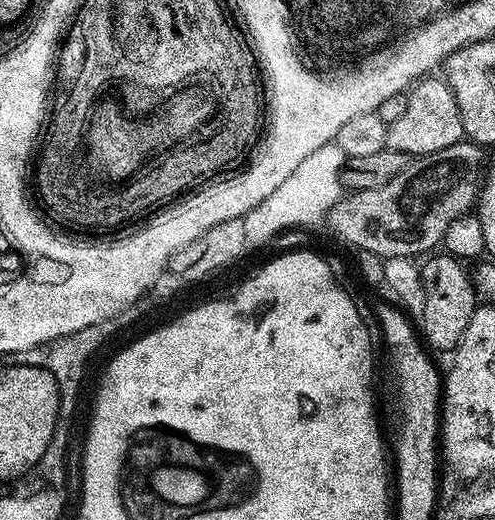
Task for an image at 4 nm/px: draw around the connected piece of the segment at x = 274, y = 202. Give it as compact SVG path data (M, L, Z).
M336 143L321 146L307 156L291 175L287 175L280 187L275 187L275 191L271 191L271 195L267 195L259 207L255 207L243 218L246 246L269 245L284 230L310 227L316 221L324 222L343 197L340 175L346 160L345 152Z

